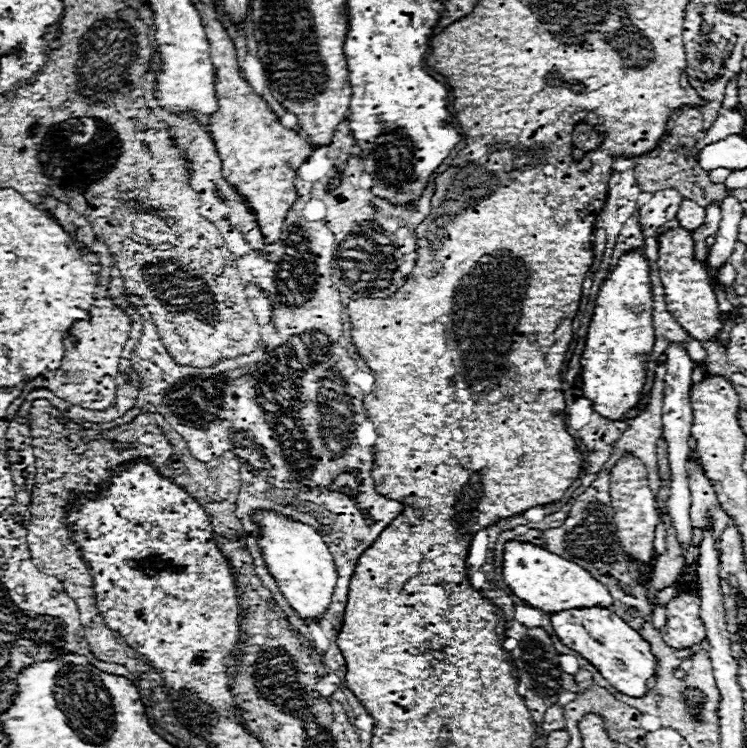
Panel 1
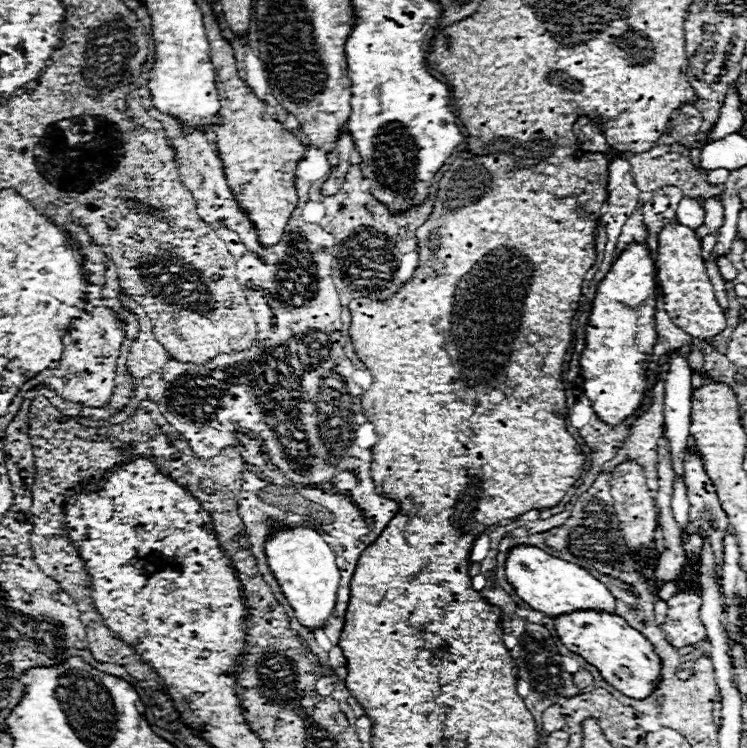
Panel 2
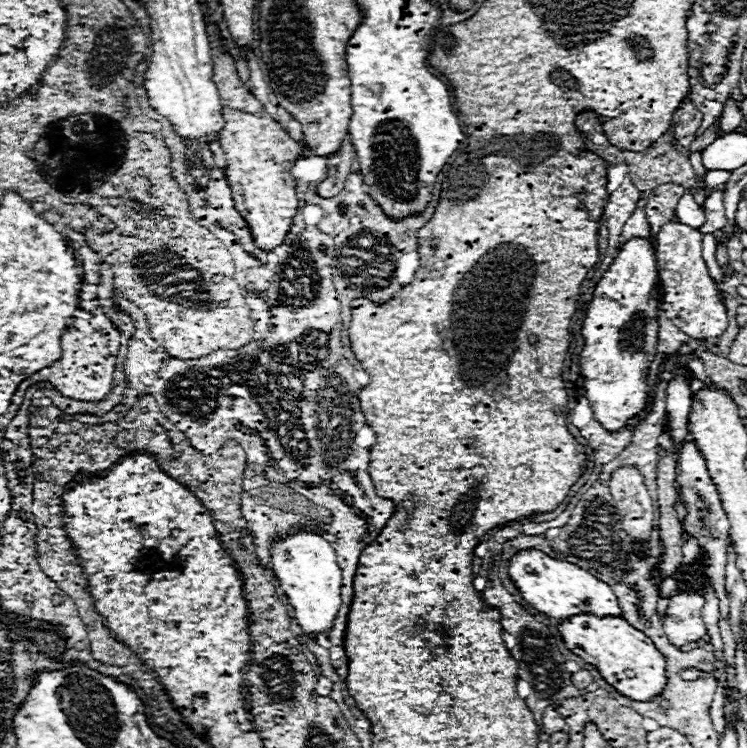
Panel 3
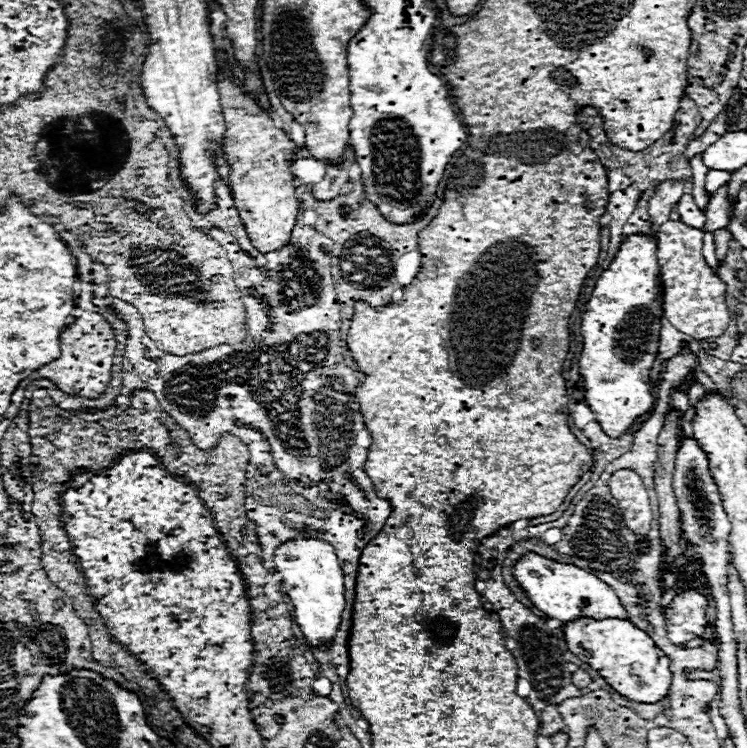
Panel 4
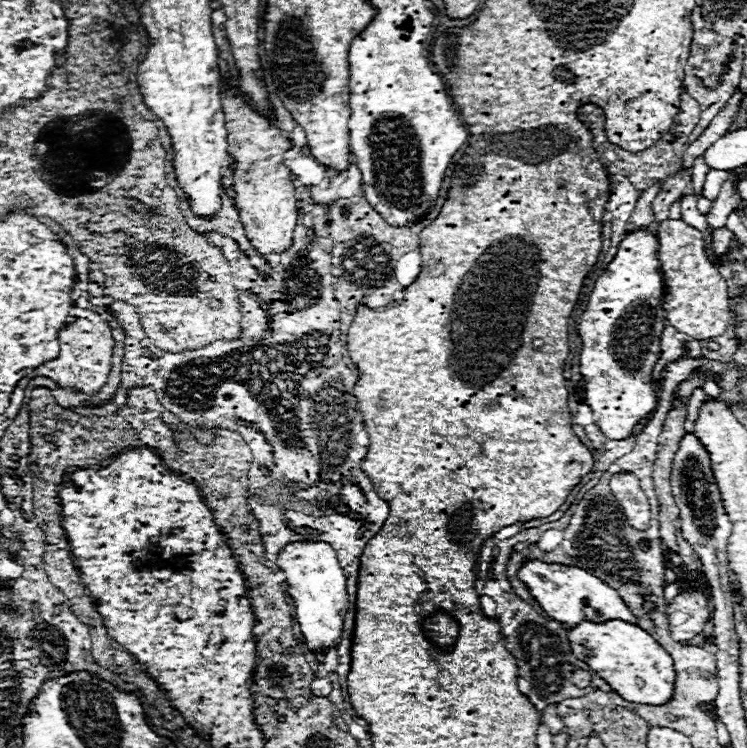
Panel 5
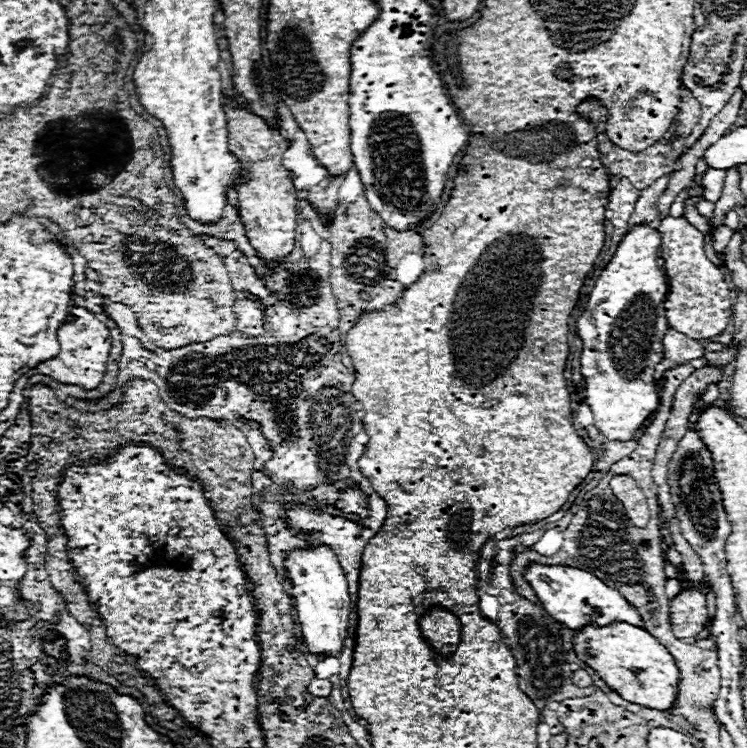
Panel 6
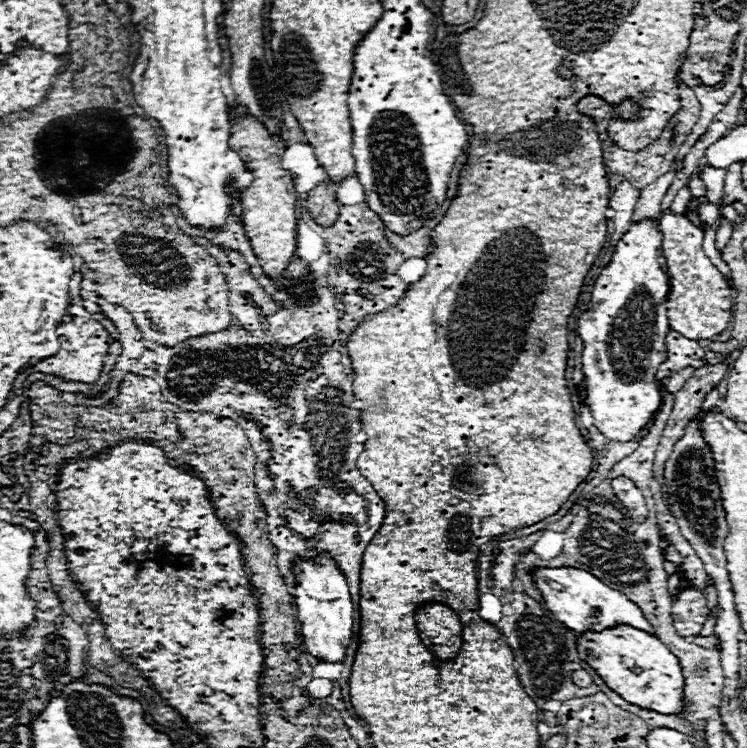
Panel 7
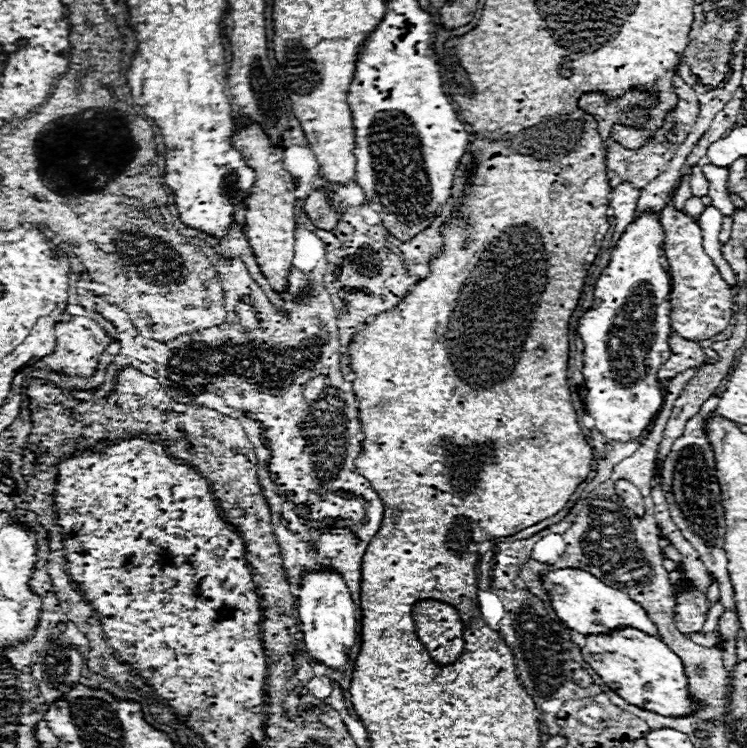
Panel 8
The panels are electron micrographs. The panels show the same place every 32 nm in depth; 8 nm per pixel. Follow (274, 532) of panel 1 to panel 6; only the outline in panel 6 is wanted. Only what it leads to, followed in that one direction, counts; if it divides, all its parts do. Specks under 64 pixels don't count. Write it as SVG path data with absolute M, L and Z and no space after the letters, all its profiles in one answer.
M316 546L308 550L292 552L284 566L292 580L292 598L296 598L298 622L302 628L304 644L310 654L316 656L340 656L342 644L348 636L348 616L352 612L352 602L348 594L348 584L334 552L328 546Z

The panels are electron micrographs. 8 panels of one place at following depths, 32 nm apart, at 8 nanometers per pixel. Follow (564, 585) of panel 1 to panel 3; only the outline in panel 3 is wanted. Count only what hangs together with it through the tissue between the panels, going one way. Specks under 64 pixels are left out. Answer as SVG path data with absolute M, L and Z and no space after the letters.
M522 550L510 560L508 574L524 600L548 618L564 620L578 612L590 612L594 616L622 616L612 588L576 564L554 560L538 550Z

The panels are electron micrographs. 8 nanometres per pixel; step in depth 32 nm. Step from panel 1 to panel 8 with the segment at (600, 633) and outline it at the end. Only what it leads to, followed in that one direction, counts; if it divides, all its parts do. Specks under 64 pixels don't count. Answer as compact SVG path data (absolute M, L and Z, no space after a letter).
M624 628L614 634L586 636L582 656L596 674L632 706L662 716L690 716L700 706L688 694L688 676L682 660L656 636L648 636L634 628Z

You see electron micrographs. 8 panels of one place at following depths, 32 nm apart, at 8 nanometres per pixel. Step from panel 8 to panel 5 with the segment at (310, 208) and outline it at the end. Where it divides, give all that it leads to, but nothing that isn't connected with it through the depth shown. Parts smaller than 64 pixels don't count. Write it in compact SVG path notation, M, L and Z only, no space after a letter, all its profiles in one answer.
M326 172L326 178L318 186L310 188L310 198L316 204L330 206L338 198L338 188L344 180L346 180L346 172Z

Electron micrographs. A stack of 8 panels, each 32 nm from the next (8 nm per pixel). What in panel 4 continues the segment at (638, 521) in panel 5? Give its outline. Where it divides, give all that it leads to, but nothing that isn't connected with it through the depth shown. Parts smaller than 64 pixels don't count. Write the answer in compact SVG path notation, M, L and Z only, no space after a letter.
M632 470L614 472L610 478L610 492L618 500L624 524L636 534L646 534L652 522L652 508L640 476Z

